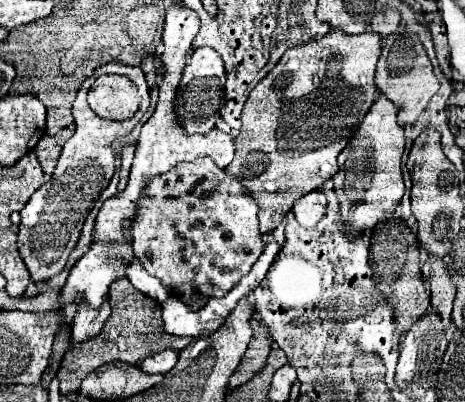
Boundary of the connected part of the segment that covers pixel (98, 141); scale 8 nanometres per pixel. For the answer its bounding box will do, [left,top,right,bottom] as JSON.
[18,62,150,282]

